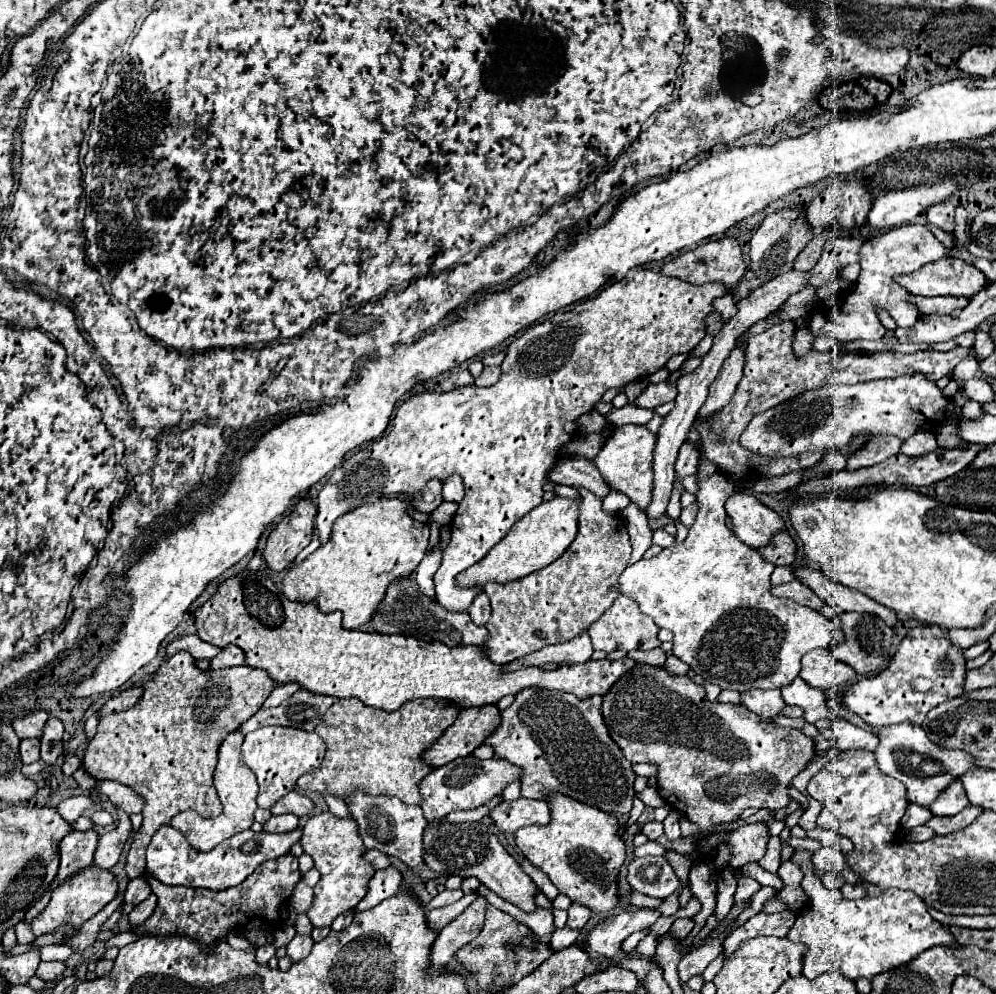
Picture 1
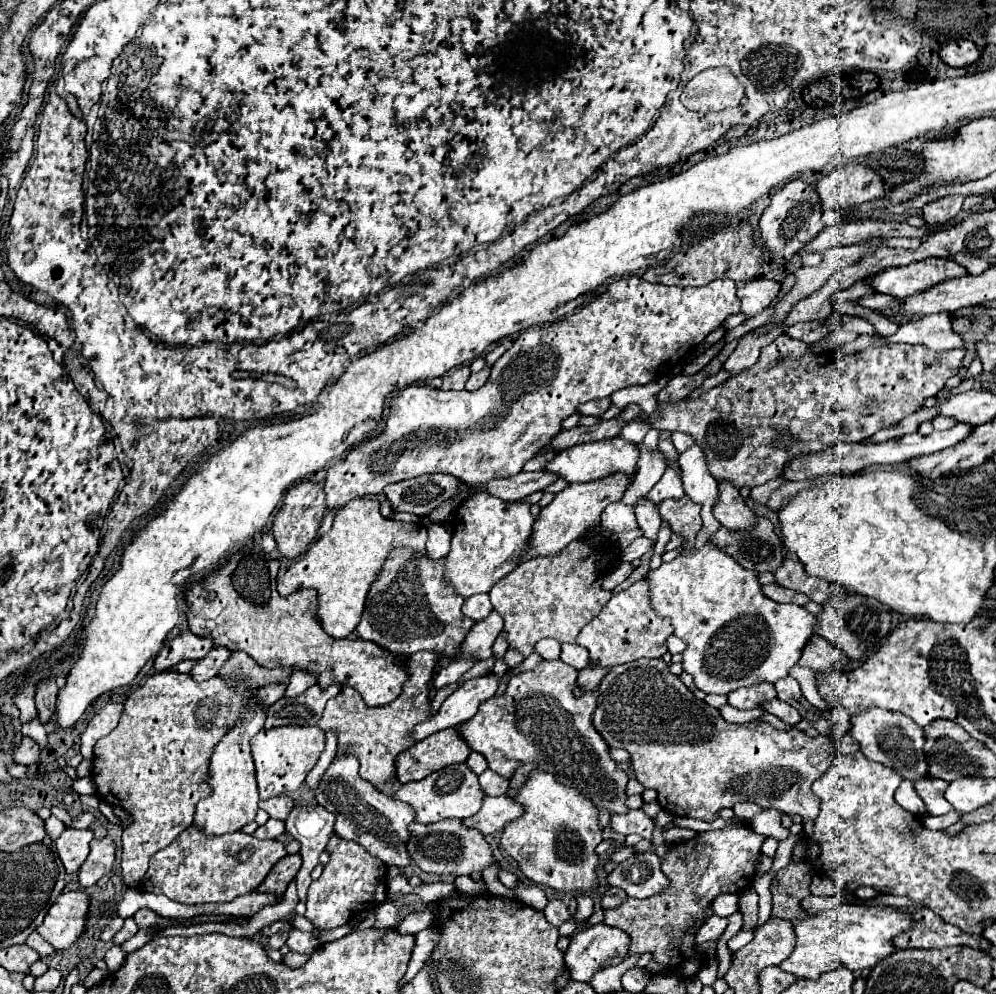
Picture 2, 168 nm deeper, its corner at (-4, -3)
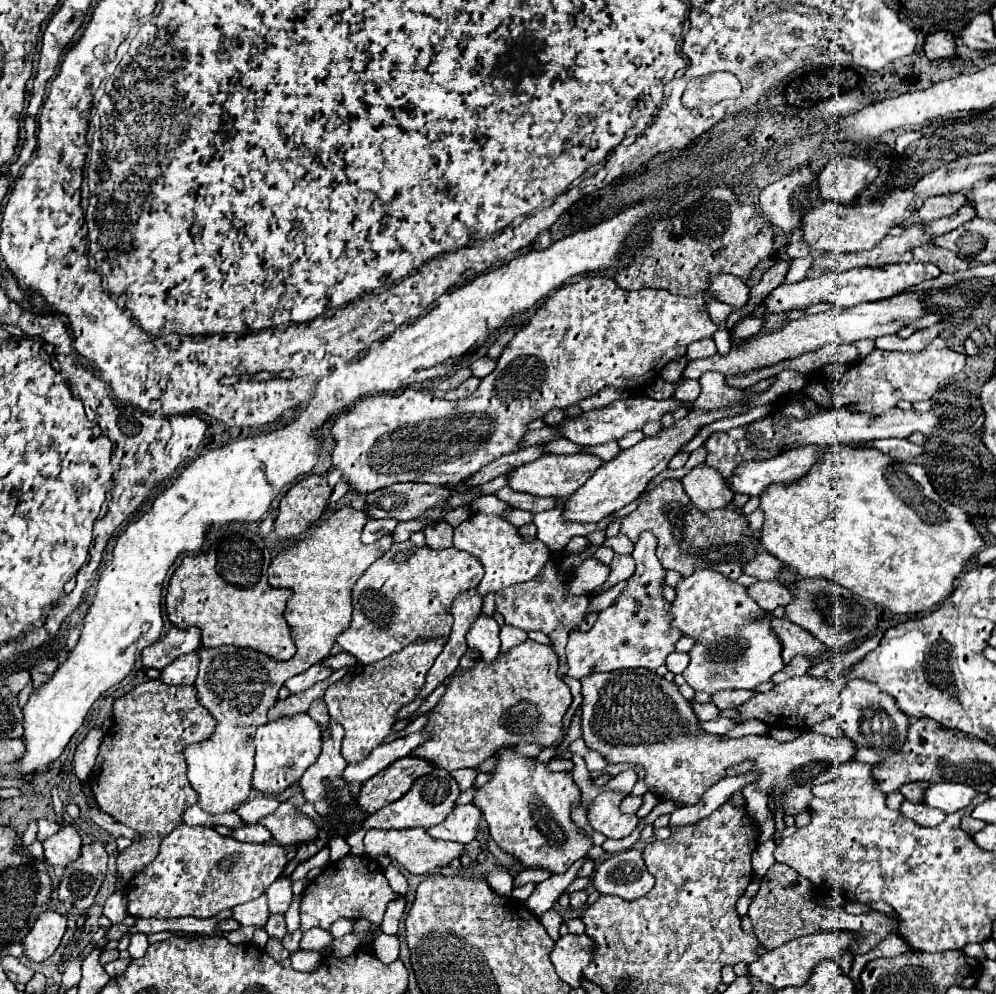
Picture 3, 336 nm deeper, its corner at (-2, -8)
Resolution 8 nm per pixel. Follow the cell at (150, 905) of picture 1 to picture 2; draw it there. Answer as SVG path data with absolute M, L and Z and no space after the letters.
M125 919L125 925L123 925L123 927L121 927L121 931L113 937L113 945L121 945L121 943L125 943L125 941L127 941L127 939L131 939L137 931L139 931L137 923L135 923L133 919Z

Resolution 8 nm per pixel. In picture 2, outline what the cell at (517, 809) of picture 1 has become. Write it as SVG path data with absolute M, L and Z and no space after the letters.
M507 795L485 797L481 809L473 817L463 819L463 825L481 831L481 835L491 835L495 831L501 831L509 819L517 819L519 815L521 807L517 807L517 803L513 803Z

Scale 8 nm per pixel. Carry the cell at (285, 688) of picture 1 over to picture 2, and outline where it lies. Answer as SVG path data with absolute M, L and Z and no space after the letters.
M299 669L299 671L295 671L295 673L291 675L285 697L297 697L297 695L301 695L305 689L309 689L309 687L315 685L315 683L317 683L317 675L315 675L315 673Z

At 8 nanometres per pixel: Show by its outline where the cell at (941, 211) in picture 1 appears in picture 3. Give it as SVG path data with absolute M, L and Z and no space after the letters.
M947 194L947 196L933 196L931 200L925 200L925 204L917 210L917 218L923 222L933 222L945 216L951 216L957 212L967 198L963 194Z

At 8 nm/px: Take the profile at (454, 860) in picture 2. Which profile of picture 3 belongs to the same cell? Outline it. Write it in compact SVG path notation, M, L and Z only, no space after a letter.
M371 828L365 834L363 844L365 844L365 854L369 858L375 858L377 854L387 852L411 874L425 874L425 872L433 872L437 868L447 868L451 864L451 860L461 858L461 854L465 852L465 844L451 842L451 840L437 840L437 838L429 836L429 832L425 828L407 828L407 830L375 830L375 828Z

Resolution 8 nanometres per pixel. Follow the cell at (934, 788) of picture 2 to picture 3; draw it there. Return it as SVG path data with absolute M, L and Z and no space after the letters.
M911 782L911 784L905 784L901 786L901 794L913 802L913 804L923 804L923 792L929 788L929 784L923 784L923 782Z

